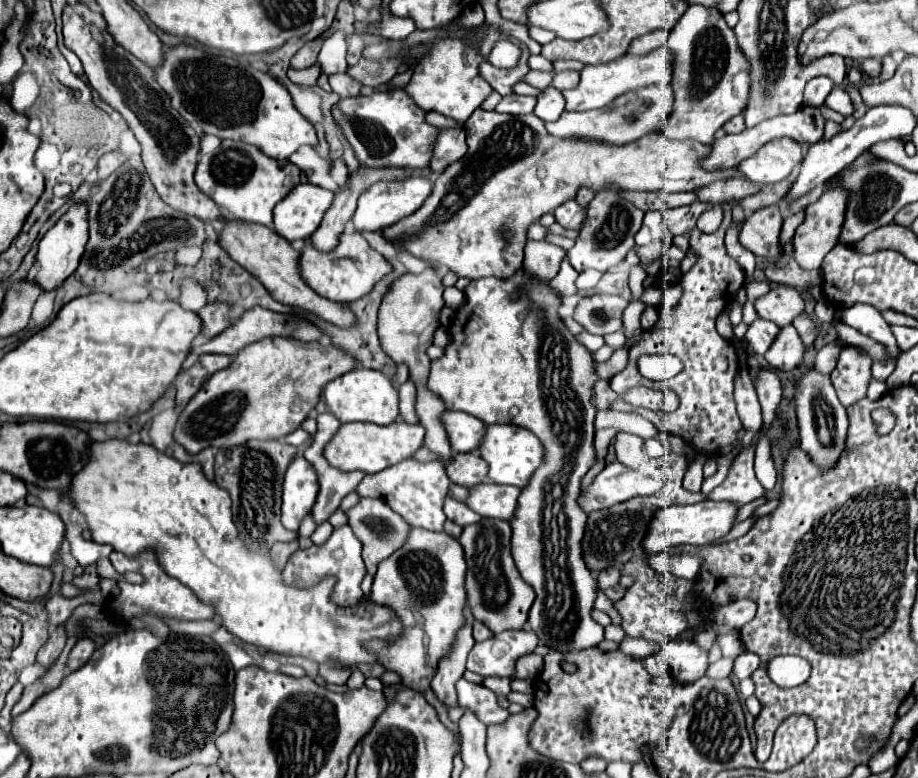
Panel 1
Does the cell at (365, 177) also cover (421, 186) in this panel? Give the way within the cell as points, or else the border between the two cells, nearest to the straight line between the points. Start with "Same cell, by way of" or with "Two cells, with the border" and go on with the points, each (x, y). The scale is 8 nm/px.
Two cells, with the border (352, 219), (361, 193), (364, 193), (371, 185), (378, 183), (380, 180), (401, 180), (406, 176), (414, 174), (435, 177)

